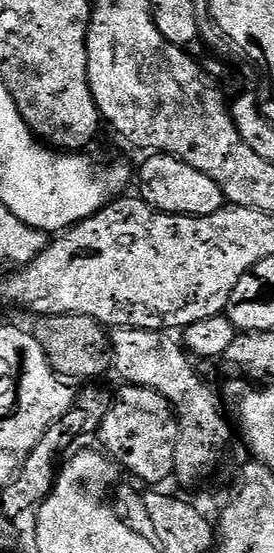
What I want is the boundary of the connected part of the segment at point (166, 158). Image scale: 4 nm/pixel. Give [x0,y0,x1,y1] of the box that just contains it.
[136,153,227,218]

